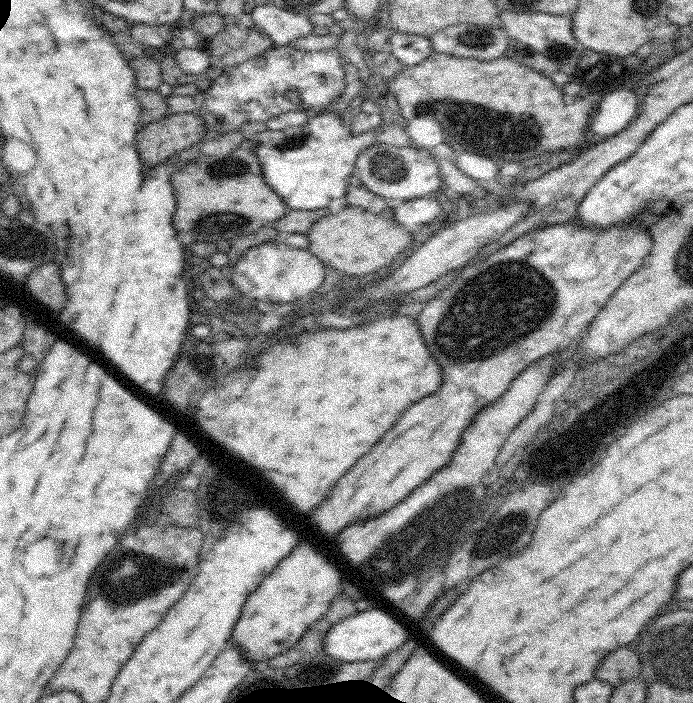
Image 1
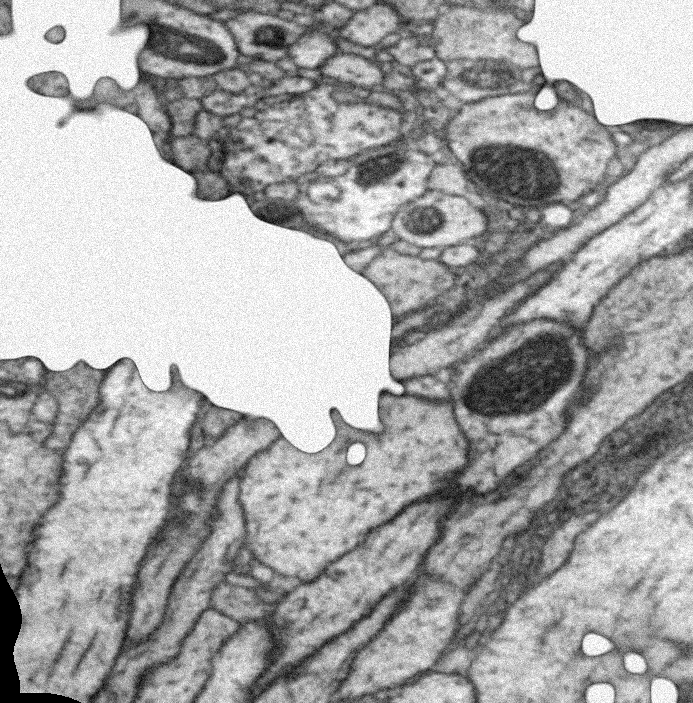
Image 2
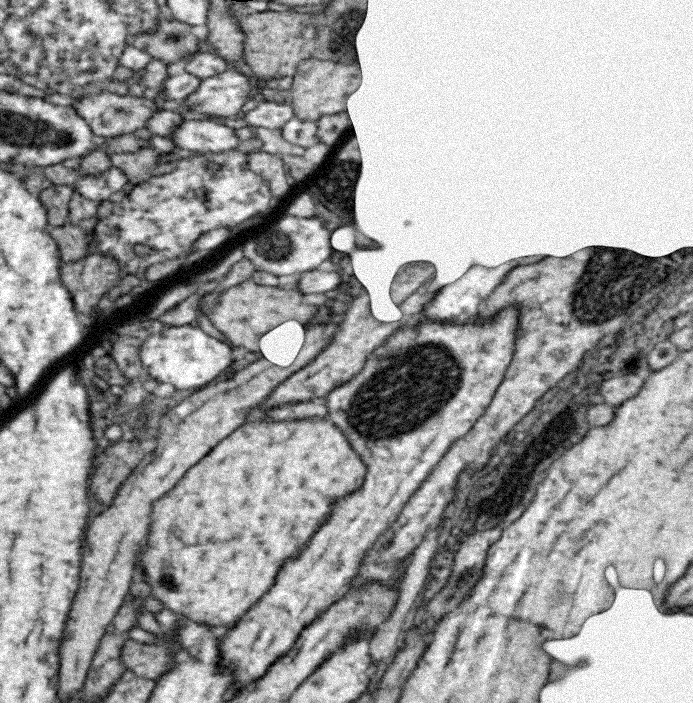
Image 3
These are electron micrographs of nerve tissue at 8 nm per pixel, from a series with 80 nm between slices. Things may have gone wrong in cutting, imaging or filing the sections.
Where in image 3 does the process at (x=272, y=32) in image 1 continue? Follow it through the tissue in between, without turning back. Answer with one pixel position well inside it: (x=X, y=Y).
(x=201, y=136)

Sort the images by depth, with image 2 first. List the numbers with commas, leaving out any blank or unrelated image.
2, 3, 1

